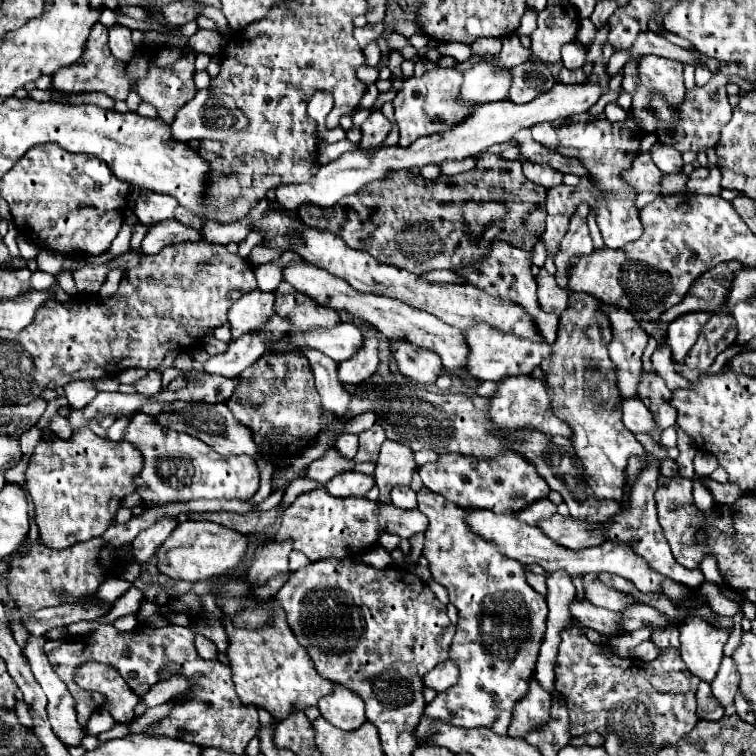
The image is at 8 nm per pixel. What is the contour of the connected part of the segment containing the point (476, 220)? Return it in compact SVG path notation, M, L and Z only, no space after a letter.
M465 203L463 217L469 225L469 231L479 237L489 223L505 217L505 207L501 203Z

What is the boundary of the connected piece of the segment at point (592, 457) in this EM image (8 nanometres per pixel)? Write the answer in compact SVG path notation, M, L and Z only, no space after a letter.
M569 293L569 307L559 315L557 339L551 345L551 359L543 361L547 383L553 387L553 411L571 429L571 441L577 457L585 465L587 485L599 499L621 499L625 485L625 467L631 455L643 455L643 445L623 425L619 413L621 393L615 377L615 363L607 347L611 343L611 323L603 313L599 299L587 293Z

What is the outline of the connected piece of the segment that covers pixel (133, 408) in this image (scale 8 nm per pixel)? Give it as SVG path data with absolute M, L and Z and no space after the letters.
M101 391L83 409L71 409L67 415L67 421L69 421L71 429L81 429L81 427L89 427L91 423L101 423L105 417L115 417L115 419L131 417L145 403L151 403L151 401L153 401L153 397L141 395L141 393L125 395L119 391L117 393Z

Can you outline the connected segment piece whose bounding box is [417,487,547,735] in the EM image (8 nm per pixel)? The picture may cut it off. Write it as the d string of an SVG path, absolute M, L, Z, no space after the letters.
M423 487L417 493L417 509L427 515L429 527L425 531L425 547L423 555L429 561L429 569L433 579L449 591L449 601L459 609L457 633L451 643L449 659L459 667L459 681L425 707L425 715L431 719L441 719L459 727L489 727L497 735L507 735L507 729L513 721L513 707L527 695L537 653L545 635L545 619L547 619L547 599L537 593L525 579L525 567L519 561L511 561L511 557L503 557L491 541L483 541L477 533L471 533L463 513L465 509L439 497L439 493L431 493L431 489Z

